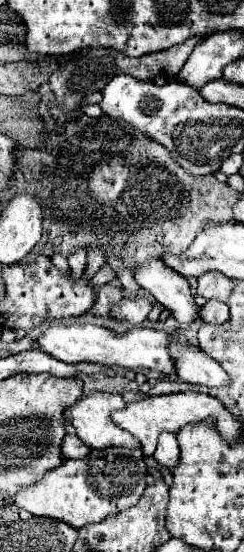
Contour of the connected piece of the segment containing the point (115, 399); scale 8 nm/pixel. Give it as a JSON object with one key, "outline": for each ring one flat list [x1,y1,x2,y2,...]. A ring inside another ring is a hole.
{"outline":[[92,393,70,407,76,435,92,449,128,447,140,449,140,443,130,433,112,423,112,411,124,409,126,403,118,393]]}

